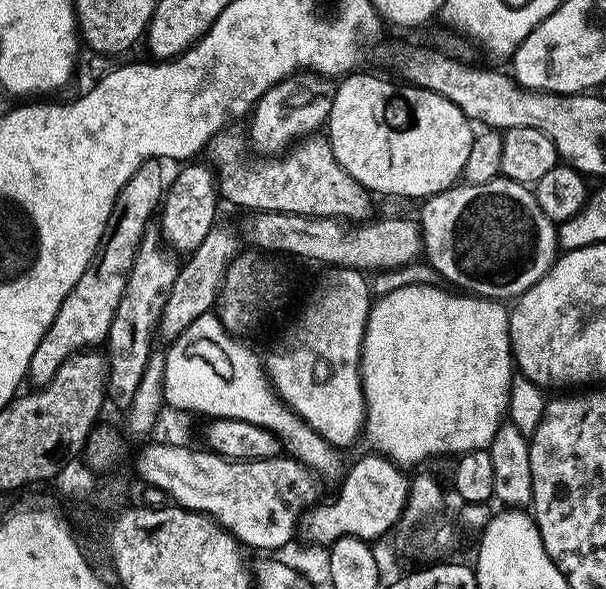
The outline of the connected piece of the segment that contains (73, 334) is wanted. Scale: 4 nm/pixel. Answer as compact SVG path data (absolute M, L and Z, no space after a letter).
M148 159L135 173L131 173L131 181L119 189L119 197L109 214L101 244L87 265L83 277L75 281L75 289L67 293L63 305L59 305L59 313L55 313L55 321L43 333L43 341L31 353L28 382L34 388L45 387L55 377L59 365L76 355L79 351L97 349L105 342L111 329L111 317L115 317L115 309L119 309L119 300L127 289L127 277L131 273L131 265L135 261L135 253L139 249L139 241L144 237L149 223L154 222L165 198L167 174L162 160Z

